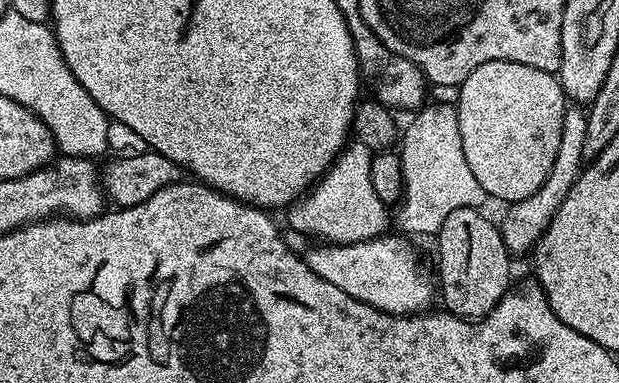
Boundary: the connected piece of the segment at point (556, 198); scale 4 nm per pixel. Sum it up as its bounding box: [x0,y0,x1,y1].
[500,107,588,254]

